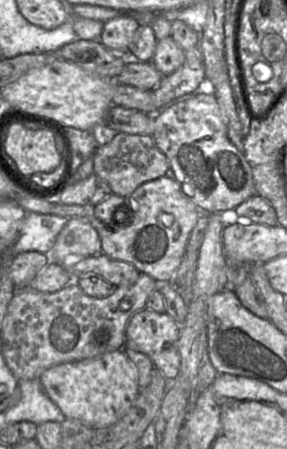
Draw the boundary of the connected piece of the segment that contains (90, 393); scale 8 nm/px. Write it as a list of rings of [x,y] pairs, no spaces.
[[[124,350],[55,365],[39,377],[44,391],[66,418],[77,419],[85,426],[97,429],[114,425],[128,412],[140,391],[138,380],[137,369]]]

